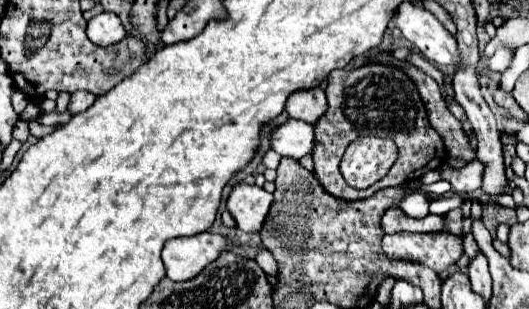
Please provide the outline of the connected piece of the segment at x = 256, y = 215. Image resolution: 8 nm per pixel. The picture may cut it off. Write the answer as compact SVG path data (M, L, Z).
M242 182L232 188L228 198L228 210L240 230L258 234L264 226L272 200L272 194L268 194L264 188Z

